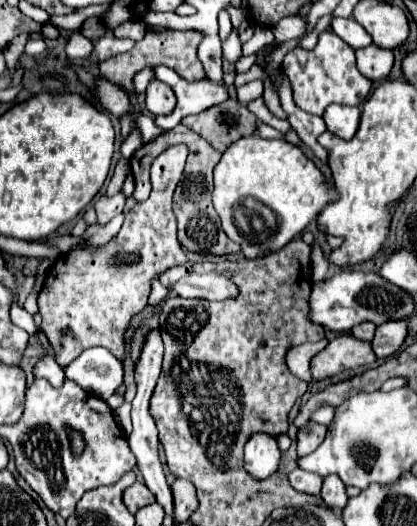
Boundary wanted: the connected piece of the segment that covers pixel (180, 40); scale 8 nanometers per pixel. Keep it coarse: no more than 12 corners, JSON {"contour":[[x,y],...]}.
{"contour":[[152,29],[128,53],[98,65],[126,93],[134,75],[166,65],[204,79],[198,31]]}

